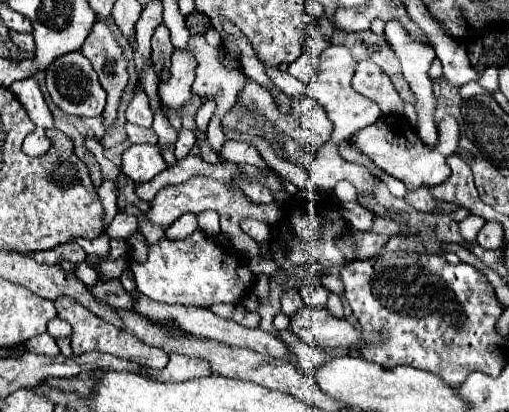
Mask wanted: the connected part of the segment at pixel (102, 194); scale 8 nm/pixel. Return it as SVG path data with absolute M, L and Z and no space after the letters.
M105 179L101 183L101 187L97 189L99 193L99 199L103 203L103 211L105 211L105 217L103 217L103 233L107 231L109 223L113 221L115 213L117 213L117 195L115 195L115 181L109 181Z

